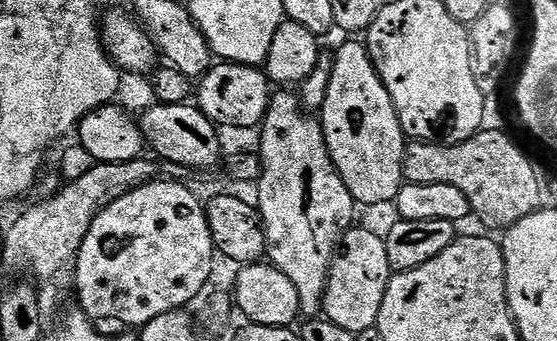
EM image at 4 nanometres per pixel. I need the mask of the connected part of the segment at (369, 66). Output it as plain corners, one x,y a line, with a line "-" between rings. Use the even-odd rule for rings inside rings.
359,39
347,40
351,41
345,42
336,53
333,53
329,91
325,95
325,103
321,110
327,150
330,151
333,163
337,167
341,179
349,187
356,203
365,206
394,201
399,190
405,184
403,160
409,138
403,132
393,99
389,95
381,75
375,69
375,61
371,58
371,52
367,50
366,44

